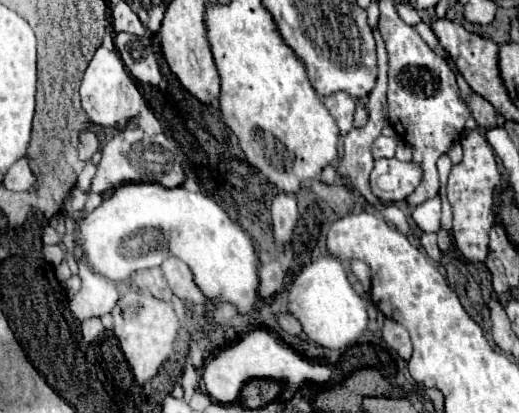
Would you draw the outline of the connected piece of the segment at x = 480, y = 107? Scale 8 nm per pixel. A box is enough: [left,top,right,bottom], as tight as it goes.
[467,93,499,131]

